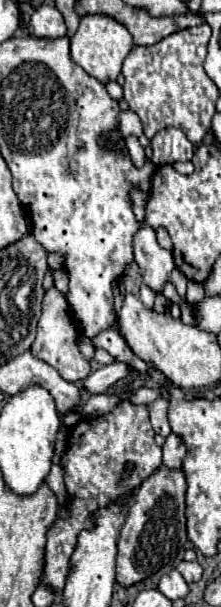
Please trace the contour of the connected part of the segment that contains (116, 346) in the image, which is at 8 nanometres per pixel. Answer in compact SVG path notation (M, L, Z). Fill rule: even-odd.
M107 328L107 330L103 330L103 332L99 332L93 340L93 346L95 348L103 348L103 350L107 350L113 358L125 358L127 362L131 362L131 366L133 366L133 370L137 370L139 374L147 374L147 366L145 366L145 362L141 362L131 350L129 350L129 346L125 344L125 340L119 336L119 332L115 330L115 328Z

